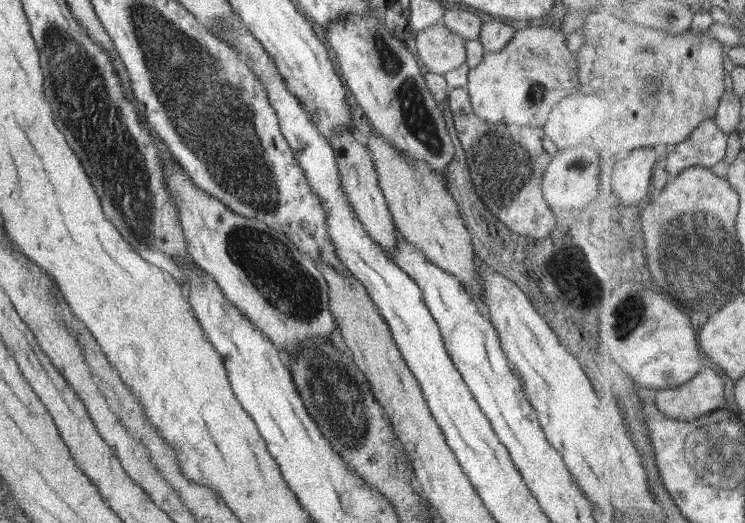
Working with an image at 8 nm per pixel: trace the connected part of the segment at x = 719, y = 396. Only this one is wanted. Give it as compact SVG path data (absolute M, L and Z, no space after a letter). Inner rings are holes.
M708 370L678 388L659 389L655 400L670 418L695 421L726 404L726 380Z

